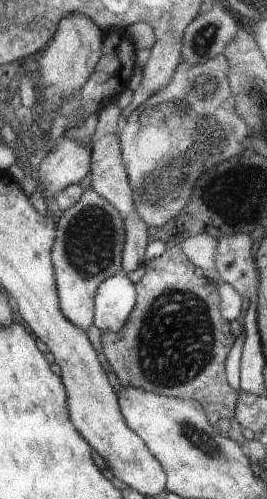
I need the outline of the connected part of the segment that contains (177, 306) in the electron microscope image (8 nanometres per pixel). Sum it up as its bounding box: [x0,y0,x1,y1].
[101,241,249,450]

